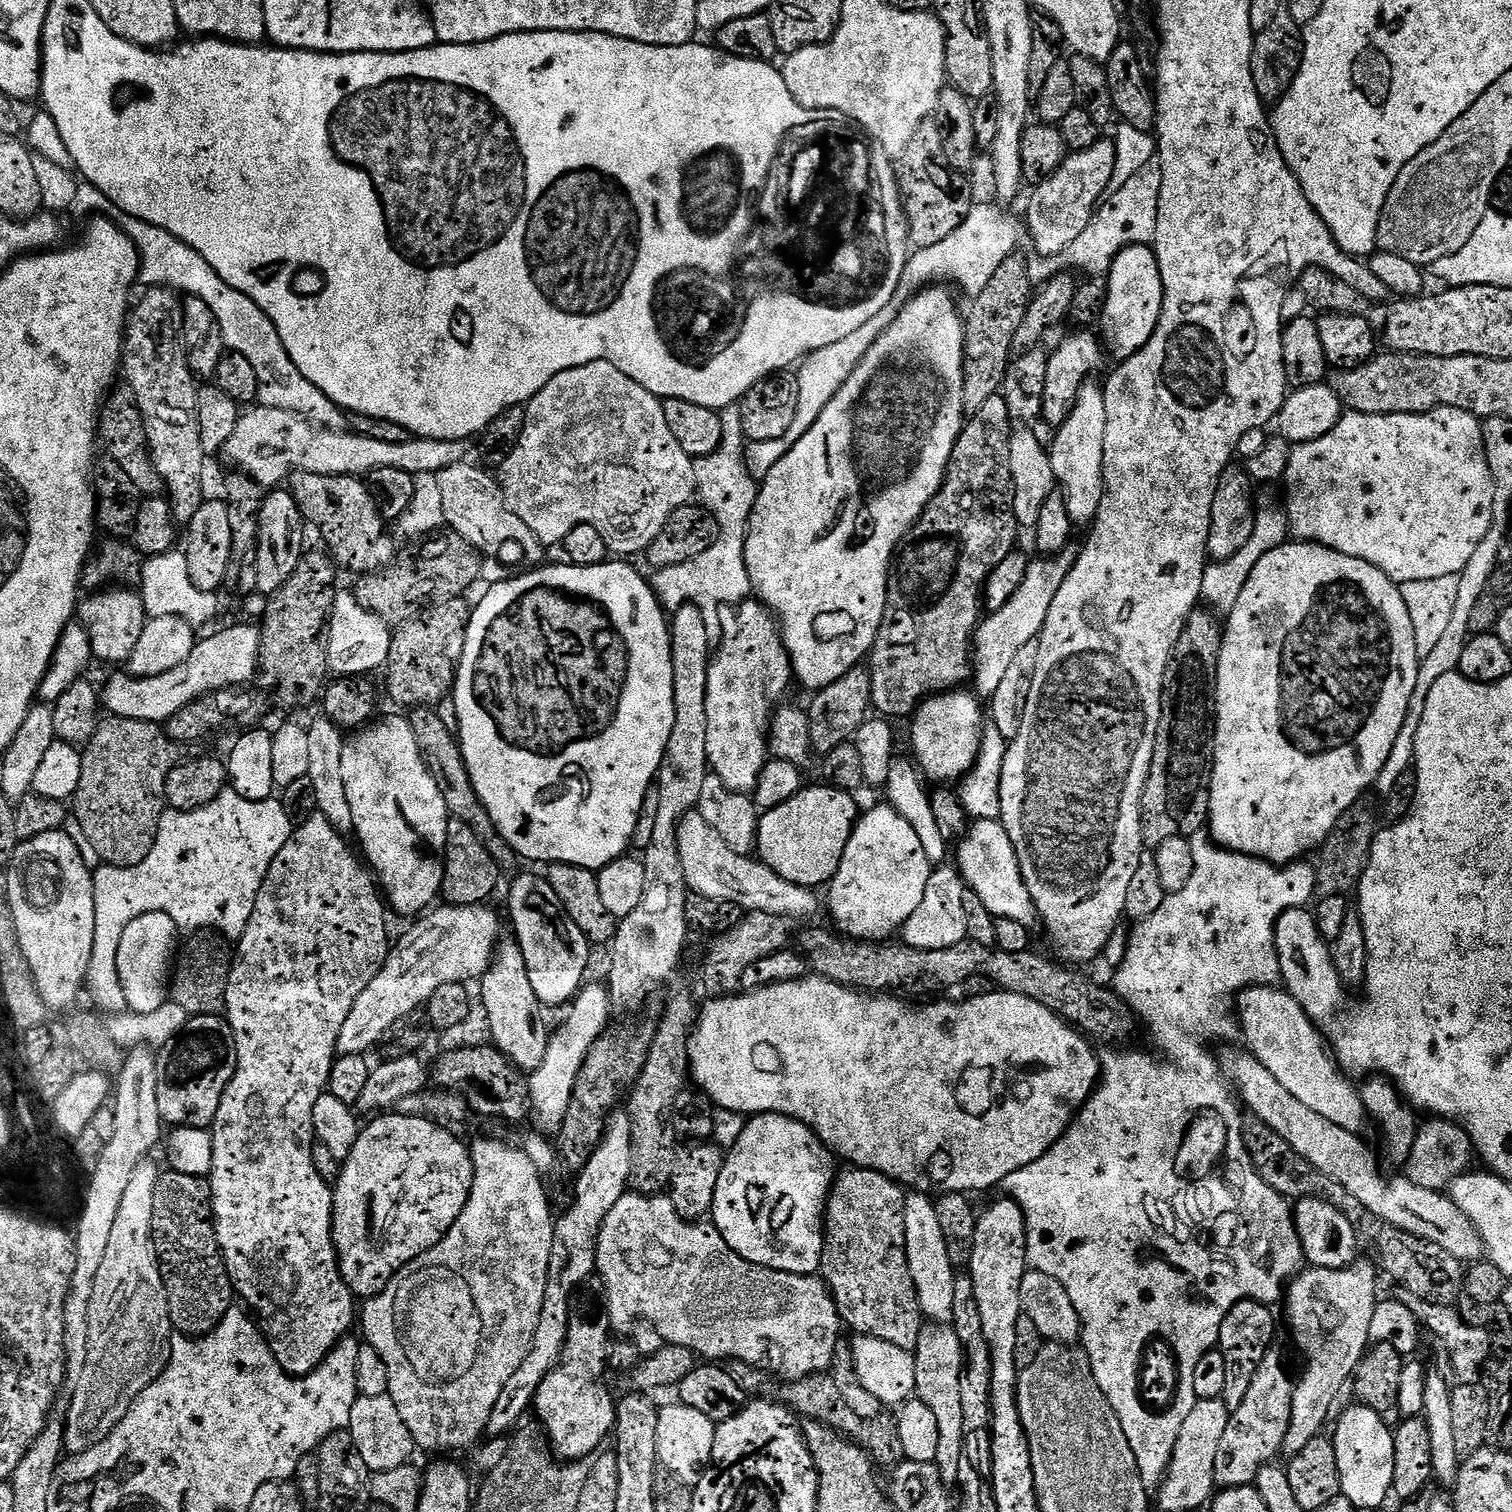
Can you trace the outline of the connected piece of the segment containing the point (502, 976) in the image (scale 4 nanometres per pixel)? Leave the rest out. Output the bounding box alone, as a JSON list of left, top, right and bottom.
[478,938,550,1074]

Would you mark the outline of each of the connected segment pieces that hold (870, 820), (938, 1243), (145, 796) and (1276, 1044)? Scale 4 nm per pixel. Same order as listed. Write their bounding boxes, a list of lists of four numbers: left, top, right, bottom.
[[826,807,934,942],[904,1194,958,1324],[70,715,182,868],[1234,986,1366,1133]]

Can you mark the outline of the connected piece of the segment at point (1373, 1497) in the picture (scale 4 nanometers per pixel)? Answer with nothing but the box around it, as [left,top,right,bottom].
[1334,1403,1394,1510]

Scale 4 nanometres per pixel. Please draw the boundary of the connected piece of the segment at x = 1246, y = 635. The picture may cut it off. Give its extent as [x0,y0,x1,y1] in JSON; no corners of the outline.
[1206,542,1422,866]

